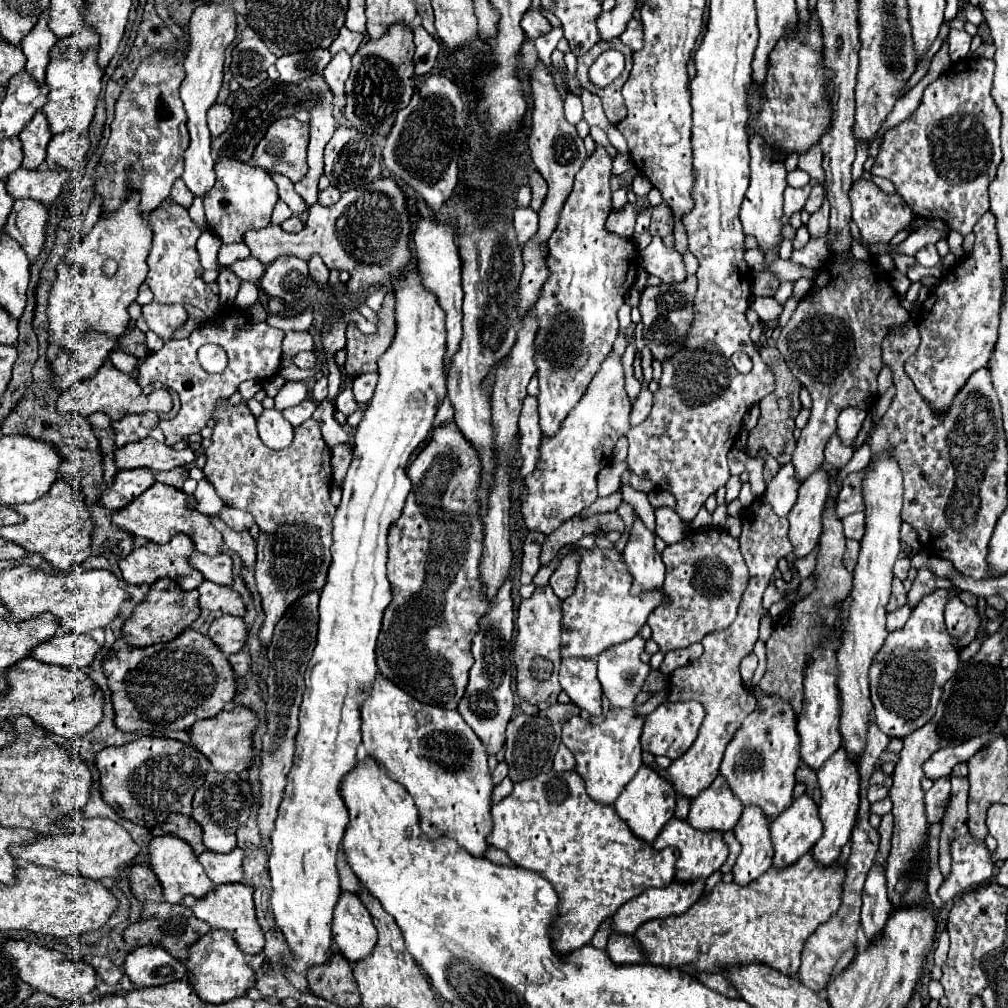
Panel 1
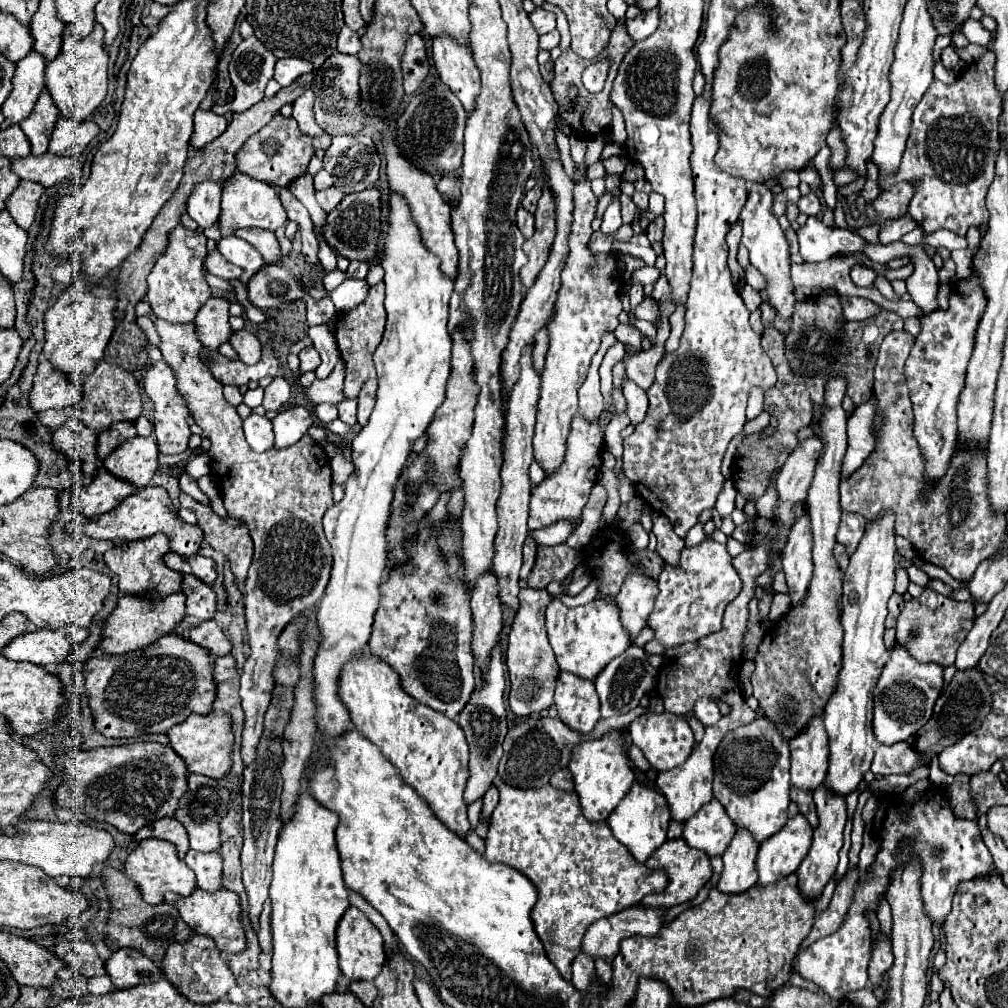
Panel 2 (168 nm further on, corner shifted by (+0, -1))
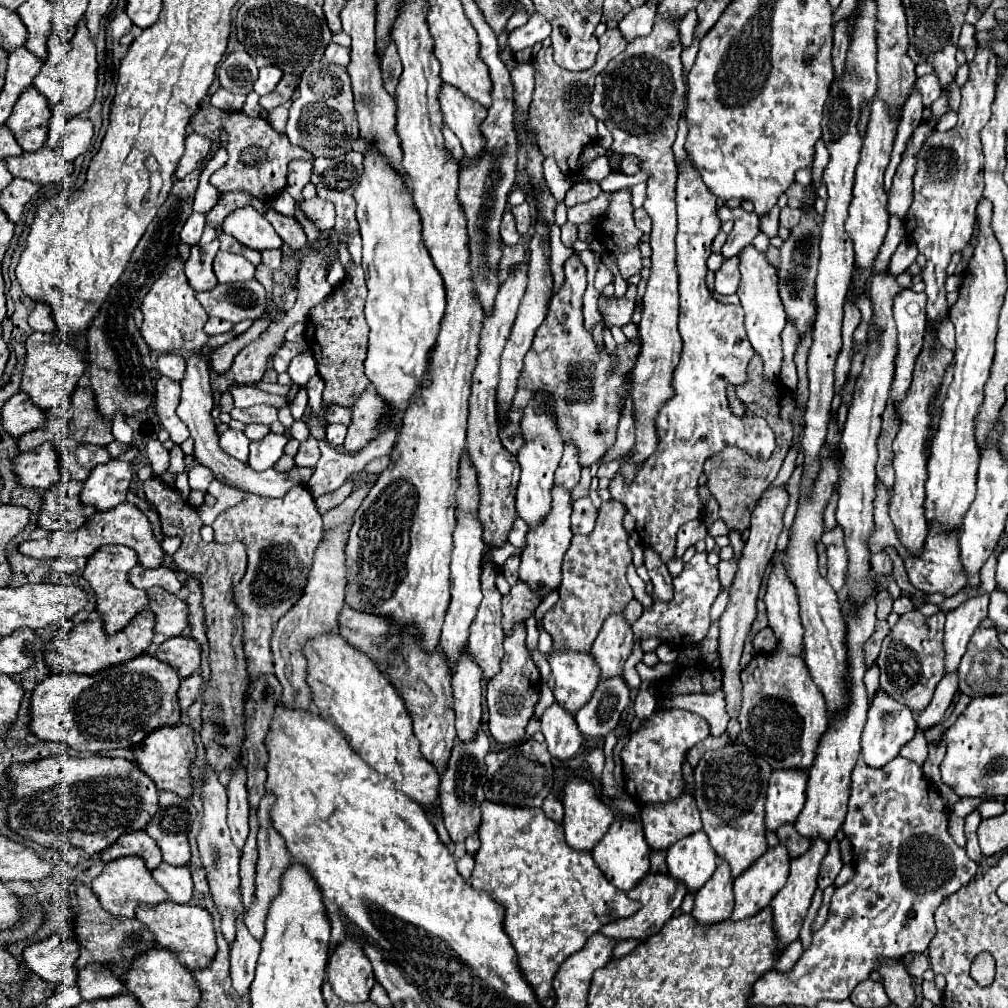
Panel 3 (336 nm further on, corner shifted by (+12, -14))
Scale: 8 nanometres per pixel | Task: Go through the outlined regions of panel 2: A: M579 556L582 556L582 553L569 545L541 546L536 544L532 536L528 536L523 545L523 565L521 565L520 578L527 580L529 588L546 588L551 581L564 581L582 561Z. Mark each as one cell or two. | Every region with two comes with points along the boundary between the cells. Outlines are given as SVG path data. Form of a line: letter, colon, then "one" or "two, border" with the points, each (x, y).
A: two, border (538, 545), (535, 552), (535, 561), (526, 579)

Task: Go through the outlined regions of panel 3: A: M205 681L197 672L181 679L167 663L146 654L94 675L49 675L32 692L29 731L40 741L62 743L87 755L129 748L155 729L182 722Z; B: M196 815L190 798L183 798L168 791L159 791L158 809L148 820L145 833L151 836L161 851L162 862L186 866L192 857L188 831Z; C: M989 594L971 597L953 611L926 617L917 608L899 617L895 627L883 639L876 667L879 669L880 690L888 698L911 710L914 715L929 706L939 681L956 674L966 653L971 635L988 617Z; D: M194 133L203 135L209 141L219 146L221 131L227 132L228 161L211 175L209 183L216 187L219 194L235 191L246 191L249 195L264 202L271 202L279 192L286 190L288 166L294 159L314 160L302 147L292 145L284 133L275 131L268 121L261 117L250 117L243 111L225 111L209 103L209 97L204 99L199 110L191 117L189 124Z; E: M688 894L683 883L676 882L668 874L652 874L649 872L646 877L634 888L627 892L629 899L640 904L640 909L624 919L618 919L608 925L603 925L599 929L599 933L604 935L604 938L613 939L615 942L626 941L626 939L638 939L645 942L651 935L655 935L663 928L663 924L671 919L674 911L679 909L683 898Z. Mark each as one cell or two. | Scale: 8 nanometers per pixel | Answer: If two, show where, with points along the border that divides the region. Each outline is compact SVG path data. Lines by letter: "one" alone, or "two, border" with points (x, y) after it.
A: two, border (181, 679), (175, 692), (175, 698), (178, 702), (179, 712), (184, 717)
B: one
C: two, border (946, 614), (941, 640), (944, 675)
D: one
E: one

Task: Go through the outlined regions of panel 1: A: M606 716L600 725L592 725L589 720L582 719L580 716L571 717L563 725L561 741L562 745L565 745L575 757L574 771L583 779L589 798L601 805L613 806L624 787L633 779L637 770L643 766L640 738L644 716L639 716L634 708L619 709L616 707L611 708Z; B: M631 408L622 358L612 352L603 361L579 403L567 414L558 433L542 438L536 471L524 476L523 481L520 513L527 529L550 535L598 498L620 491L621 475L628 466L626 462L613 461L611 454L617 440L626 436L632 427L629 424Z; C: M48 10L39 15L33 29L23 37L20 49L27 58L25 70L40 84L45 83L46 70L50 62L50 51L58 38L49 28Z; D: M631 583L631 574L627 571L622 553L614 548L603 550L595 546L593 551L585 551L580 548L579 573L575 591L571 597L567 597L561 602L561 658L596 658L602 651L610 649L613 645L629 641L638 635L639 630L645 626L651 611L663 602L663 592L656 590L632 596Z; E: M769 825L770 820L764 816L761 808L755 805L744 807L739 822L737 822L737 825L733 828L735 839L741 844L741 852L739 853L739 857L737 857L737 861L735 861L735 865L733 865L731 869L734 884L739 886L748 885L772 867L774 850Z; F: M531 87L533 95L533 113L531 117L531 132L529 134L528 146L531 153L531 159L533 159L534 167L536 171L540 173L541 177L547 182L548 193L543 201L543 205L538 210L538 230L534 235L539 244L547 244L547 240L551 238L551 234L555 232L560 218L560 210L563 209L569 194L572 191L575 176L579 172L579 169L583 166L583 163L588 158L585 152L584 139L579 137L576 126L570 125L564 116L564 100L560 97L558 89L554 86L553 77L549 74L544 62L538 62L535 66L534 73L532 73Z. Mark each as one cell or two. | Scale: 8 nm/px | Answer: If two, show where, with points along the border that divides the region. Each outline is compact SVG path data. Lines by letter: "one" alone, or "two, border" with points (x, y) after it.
A: one
B: two, border (612, 461), (596, 476), (595, 482), (598, 497)
C: one
D: one
E: one
F: one

